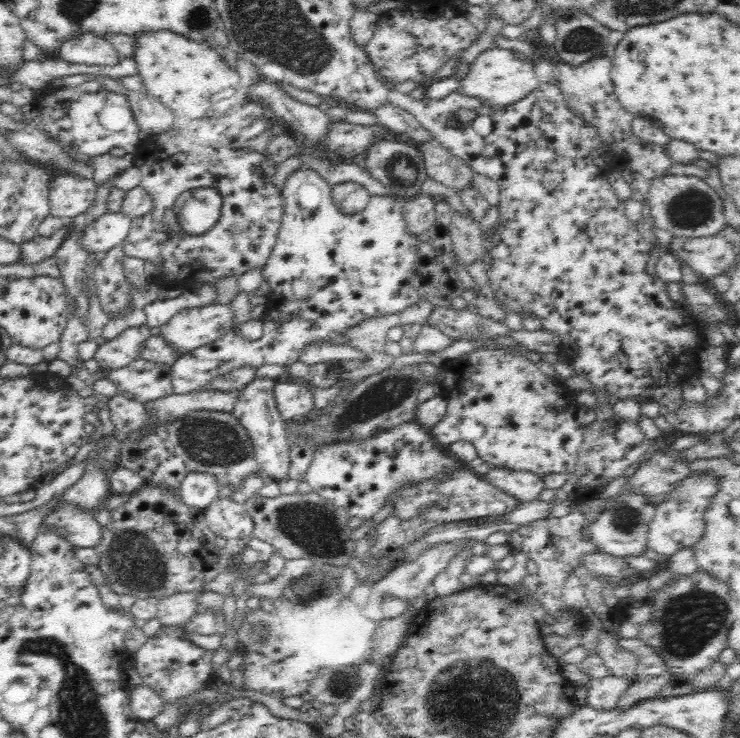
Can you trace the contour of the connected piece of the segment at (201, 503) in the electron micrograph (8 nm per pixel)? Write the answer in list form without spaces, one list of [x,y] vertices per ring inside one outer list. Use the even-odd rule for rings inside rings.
[[[188,472],[181,482],[178,495],[184,504],[201,511],[218,498],[220,491],[219,482],[213,474]]]

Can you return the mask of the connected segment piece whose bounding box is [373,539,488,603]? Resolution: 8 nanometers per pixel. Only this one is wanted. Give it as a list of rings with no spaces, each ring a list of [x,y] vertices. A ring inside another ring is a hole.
[[[464,539],[450,543],[438,543],[435,546],[426,548],[424,552],[420,553],[413,561],[398,563],[396,567],[392,568],[388,574],[373,586],[373,590],[376,595],[389,595],[407,600],[411,603],[418,596],[424,596],[424,590],[430,582],[434,582],[436,575],[441,573],[450,561],[457,560],[460,557],[468,554],[474,554],[481,557],[484,561],[484,557],[488,552],[488,543],[485,541],[479,541],[476,539]]]

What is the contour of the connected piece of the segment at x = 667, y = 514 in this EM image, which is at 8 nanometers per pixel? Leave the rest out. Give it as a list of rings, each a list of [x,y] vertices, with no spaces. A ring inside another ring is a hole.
[[[692,474],[676,484],[664,502],[655,505],[655,513],[651,519],[647,534],[647,546],[665,557],[696,544],[704,532],[704,512],[711,501],[711,496],[718,490],[717,478],[711,474]]]

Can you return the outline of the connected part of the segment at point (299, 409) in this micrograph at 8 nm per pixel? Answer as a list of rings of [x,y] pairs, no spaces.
[[[284,377],[274,388],[277,410],[284,422],[297,420],[314,409],[314,395],[298,380]]]

